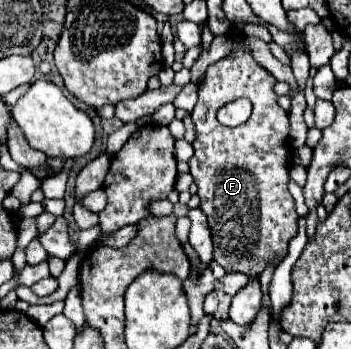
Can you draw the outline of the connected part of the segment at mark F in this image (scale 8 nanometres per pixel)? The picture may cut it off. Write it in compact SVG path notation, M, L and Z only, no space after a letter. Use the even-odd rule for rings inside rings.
M234 34L232 54L210 64L204 80L198 84L198 102L192 110L196 138L192 142L194 156L188 160L190 174L198 184L200 208L208 216L214 240L214 260L226 272L242 272L246 276L258 276L266 264L274 256L286 256L286 244L292 236L296 236L298 214L294 210L294 200L288 192L288 112L278 106L278 94L274 92L274 84L278 82L266 68L262 68L252 52L246 48L246 38L242 34ZM248 98L254 106L252 116L238 128L222 126L216 120L216 112L220 106L236 100Z

